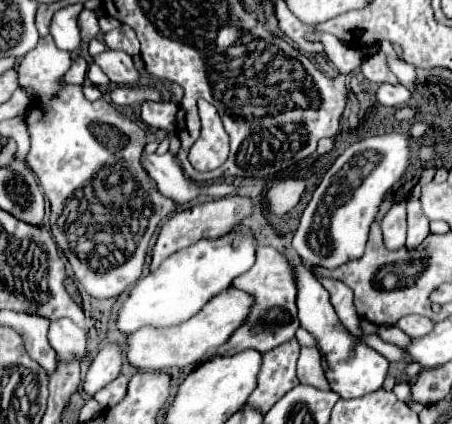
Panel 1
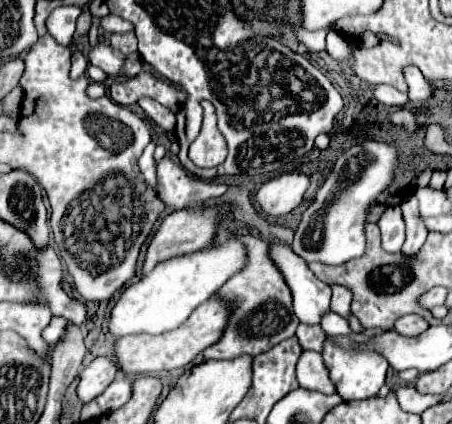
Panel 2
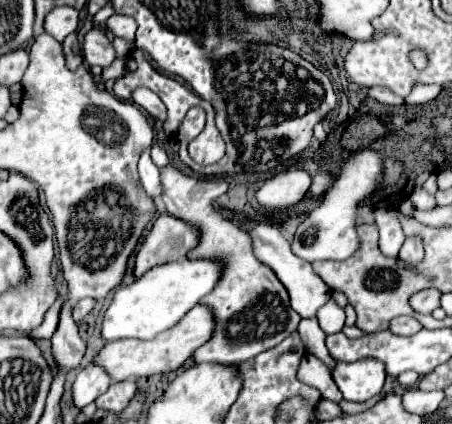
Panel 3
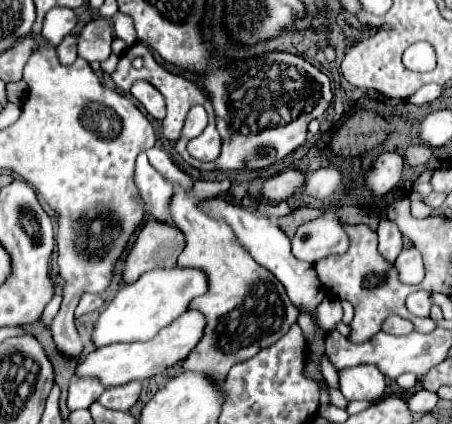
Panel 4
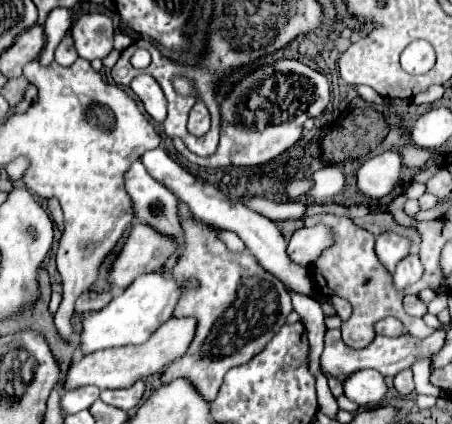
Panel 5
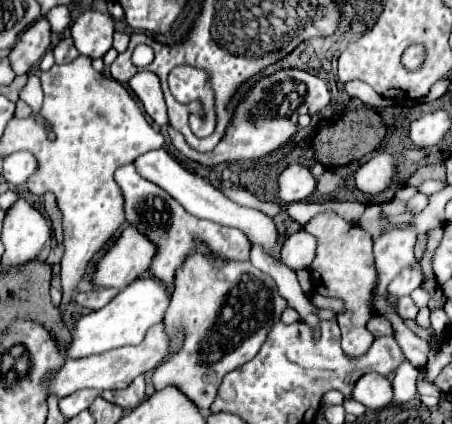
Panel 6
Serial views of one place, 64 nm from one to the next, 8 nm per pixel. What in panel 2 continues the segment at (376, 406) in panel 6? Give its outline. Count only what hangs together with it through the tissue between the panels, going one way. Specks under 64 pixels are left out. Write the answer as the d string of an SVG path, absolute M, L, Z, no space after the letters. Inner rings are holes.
M326 340L322 356L324 356L324 362L328 366L330 380L334 382L336 392L342 396L344 402L376 396L378 390L384 386L388 360L382 354L378 354L376 350L370 350L370 348L360 348L360 350L356 350L356 348L340 348L334 342Z

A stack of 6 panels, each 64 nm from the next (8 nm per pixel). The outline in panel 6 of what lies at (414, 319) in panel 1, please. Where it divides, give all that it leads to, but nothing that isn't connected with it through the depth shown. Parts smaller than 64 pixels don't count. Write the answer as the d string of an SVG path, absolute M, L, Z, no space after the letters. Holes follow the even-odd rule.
M374 316L374 318L368 322L368 330L370 330L374 336L394 336L392 322L390 322L390 320L384 320L384 316Z

